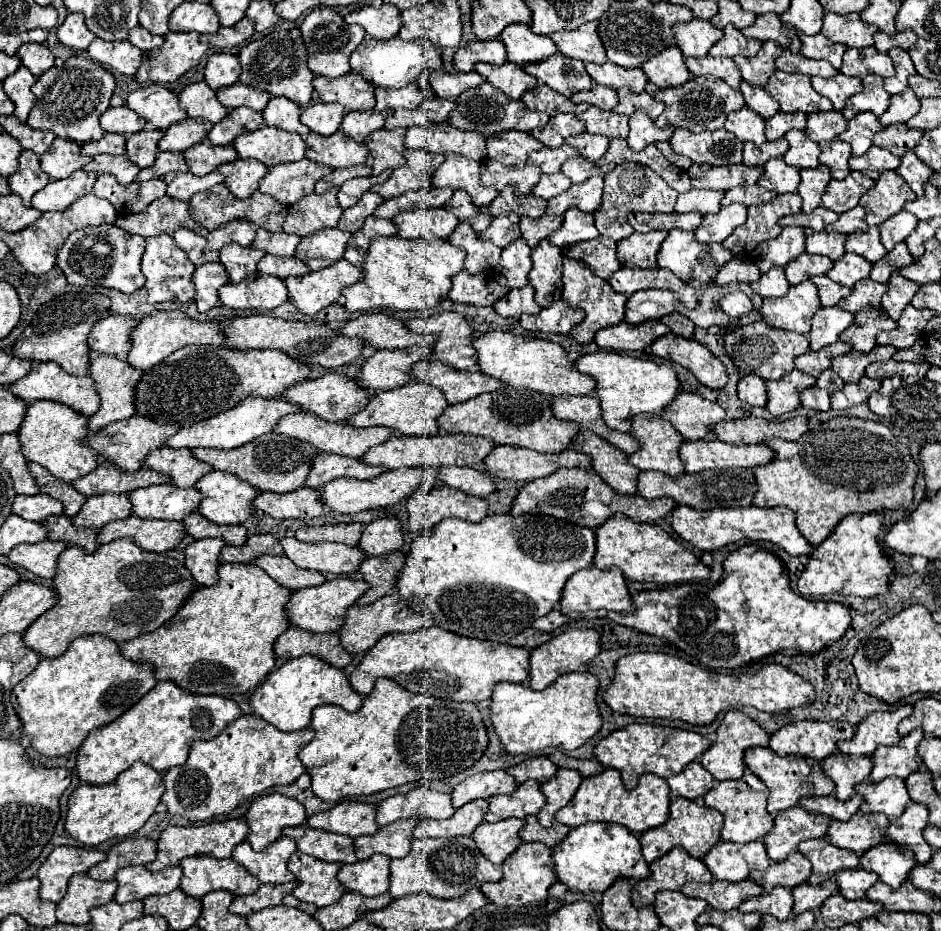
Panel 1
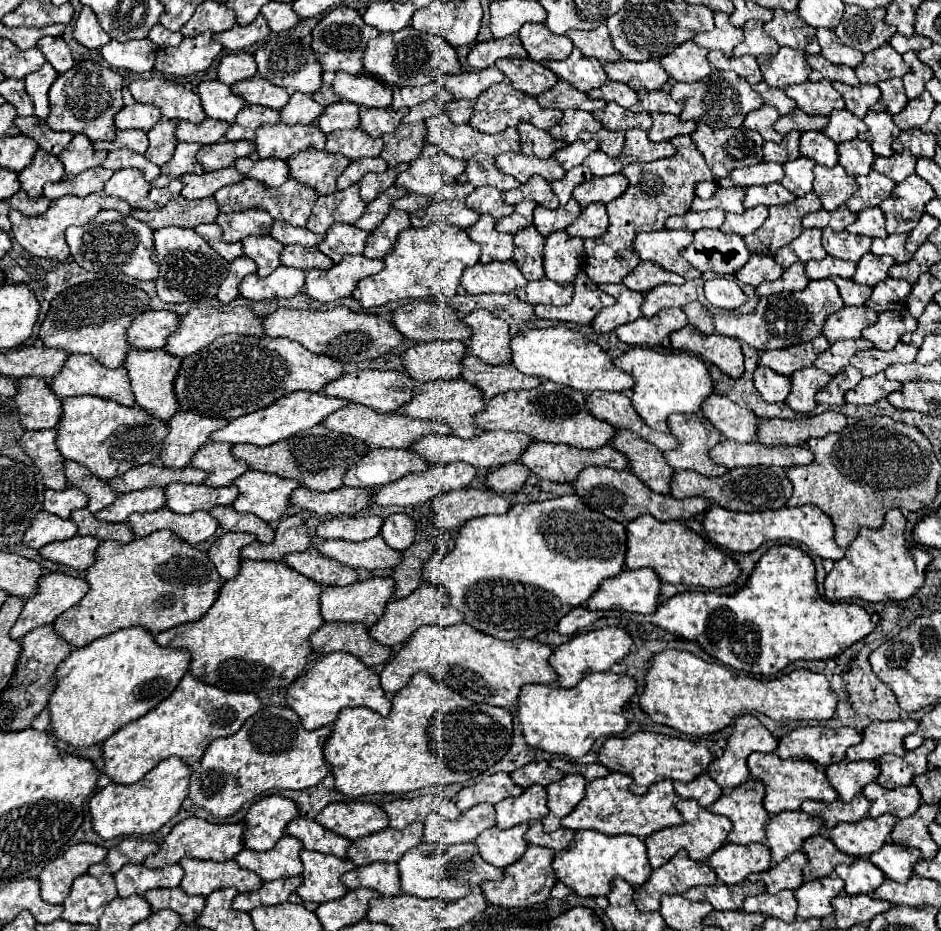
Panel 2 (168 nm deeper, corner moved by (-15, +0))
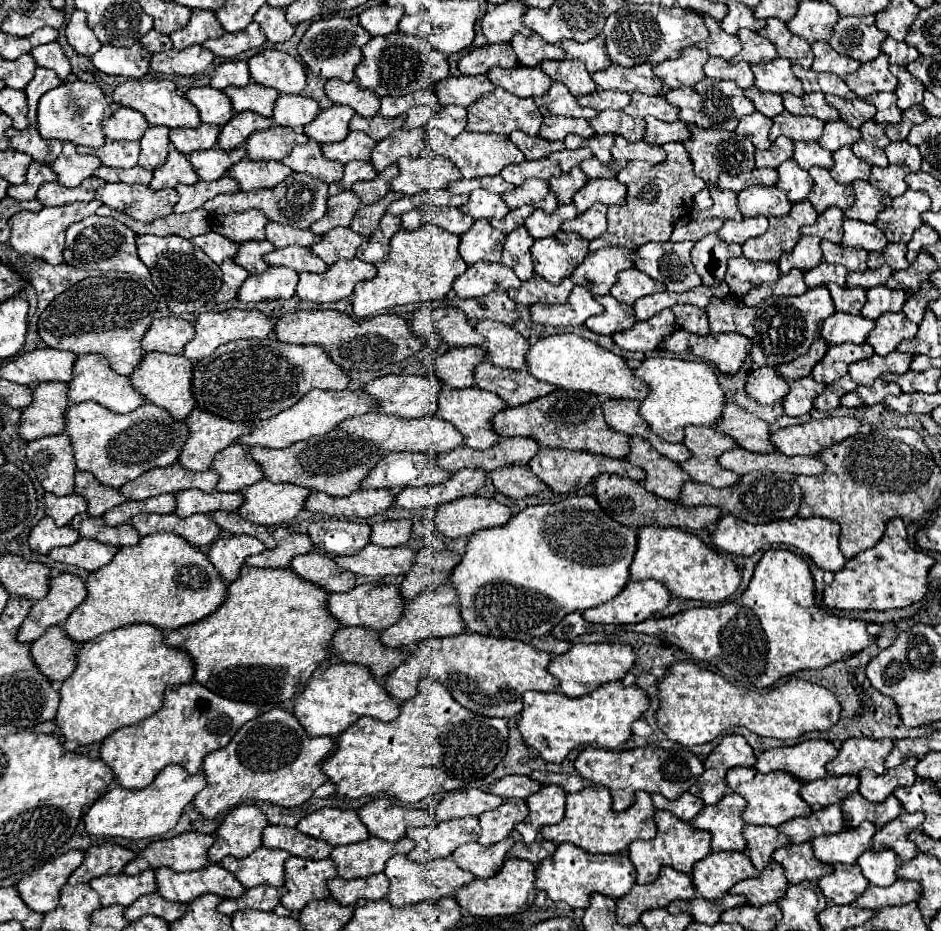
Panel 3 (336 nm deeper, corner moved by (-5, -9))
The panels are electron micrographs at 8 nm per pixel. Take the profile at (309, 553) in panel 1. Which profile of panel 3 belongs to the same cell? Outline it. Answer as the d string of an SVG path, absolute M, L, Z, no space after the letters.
M369 543L355 555L337 555L333 559L337 561L337 565L355 575L385 577L385 575L405 575L411 567L413 551L409 547L383 549Z

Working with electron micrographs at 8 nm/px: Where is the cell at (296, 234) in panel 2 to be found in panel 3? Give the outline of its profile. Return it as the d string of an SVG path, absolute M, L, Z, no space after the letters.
M267 223L267 241L273 243L277 249L287 247L287 245L311 247L317 241L321 241L321 237L313 235L309 229L289 229L287 225Z

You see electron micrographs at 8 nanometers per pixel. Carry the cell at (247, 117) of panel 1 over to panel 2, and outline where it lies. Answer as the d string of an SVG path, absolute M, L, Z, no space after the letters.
M245 106L237 120L229 126L225 138L227 140L253 140L255 130L263 124L277 124L281 122L281 114L277 110L267 110L263 106Z

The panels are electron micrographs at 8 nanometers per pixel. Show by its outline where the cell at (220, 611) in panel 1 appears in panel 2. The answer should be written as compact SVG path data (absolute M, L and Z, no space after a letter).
M243 560L239 574L229 582L223 582L219 598L211 610L197 622L187 622L155 636L159 646L187 648L191 652L191 674L211 686L219 686L229 692L261 692L273 688L287 688L295 682L307 666L307 658L313 652L309 636L323 626L319 610L321 586L307 576L295 572L285 562L267 560Z

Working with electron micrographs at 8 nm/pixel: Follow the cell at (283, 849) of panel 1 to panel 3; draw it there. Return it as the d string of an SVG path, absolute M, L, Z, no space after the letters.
M259 847L249 857L237 859L237 857L225 857L221 861L221 867L231 871L243 887L259 887L259 885L273 885L281 887L285 879L285 859L289 857L287 851L271 849L271 847Z

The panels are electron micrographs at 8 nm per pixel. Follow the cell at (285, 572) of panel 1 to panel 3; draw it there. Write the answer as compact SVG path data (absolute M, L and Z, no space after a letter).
M319 551L293 557L289 569L297 573L301 579L325 589L327 593L351 591L355 587L355 575L341 569L331 557Z

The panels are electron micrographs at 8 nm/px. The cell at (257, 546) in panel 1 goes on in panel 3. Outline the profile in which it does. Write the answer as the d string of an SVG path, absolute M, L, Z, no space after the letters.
M275 527L273 533L275 533L277 547L275 549L265 549L259 555L247 557L245 563L249 567L271 567L271 569L287 567L289 561L295 555L305 555L305 553L309 553L313 549L309 535L289 531L287 527Z

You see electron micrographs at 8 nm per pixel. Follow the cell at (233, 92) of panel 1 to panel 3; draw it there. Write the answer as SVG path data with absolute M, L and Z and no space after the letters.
M249 83L245 87L227 87L223 89L223 93L231 99L235 111L253 111L263 117L273 115L273 107L279 97L275 89L267 89L261 85L257 87L255 83Z

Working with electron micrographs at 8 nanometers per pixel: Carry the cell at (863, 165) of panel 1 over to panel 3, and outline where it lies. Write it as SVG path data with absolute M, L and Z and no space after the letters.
M887 165L887 167L873 167L869 183L875 189L883 189L891 197L903 195L907 191L905 175L909 173L907 165Z

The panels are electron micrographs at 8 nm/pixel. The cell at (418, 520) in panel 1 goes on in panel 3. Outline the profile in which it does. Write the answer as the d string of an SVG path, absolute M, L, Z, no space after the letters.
M467 495L441 505L435 525L445 537L467 537L479 529L505 525L509 517L511 509L507 505L481 495Z

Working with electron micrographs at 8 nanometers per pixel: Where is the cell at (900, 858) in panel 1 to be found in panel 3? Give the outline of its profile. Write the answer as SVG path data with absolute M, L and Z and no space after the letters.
M881 849L881 851L865 851L857 865L861 867L863 875L871 885L877 887L889 887L897 881L897 867L899 857L893 853L893 849Z

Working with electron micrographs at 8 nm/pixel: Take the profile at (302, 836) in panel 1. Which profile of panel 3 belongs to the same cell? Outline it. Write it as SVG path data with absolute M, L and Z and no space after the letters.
M279 825L265 827L263 845L285 849L291 855L297 855L303 859L327 859L333 849L327 841L313 839L301 833L297 827L279 827Z

